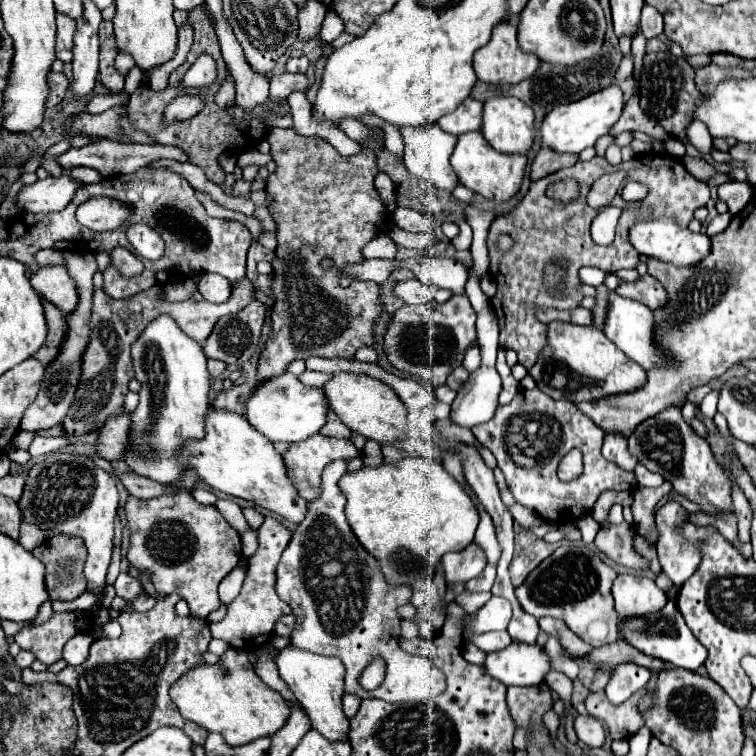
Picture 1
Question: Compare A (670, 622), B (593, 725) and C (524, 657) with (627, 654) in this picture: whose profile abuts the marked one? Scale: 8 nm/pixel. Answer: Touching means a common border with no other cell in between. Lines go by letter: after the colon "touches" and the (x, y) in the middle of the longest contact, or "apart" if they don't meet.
A: touches (642, 651)
B: apart
C: apart

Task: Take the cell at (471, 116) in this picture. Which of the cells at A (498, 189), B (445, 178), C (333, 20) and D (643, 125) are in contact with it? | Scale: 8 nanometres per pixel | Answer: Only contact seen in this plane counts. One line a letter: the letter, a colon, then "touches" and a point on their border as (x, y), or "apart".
A: touches (468, 131)
B: touches (446, 131)
C: apart
D: apart

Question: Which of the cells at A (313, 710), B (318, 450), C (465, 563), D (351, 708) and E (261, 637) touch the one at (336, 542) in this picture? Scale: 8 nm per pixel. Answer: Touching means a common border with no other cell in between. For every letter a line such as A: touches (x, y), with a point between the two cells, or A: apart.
A: touches (325, 655)
B: touches (321, 474)
C: apart
D: touches (353, 695)
E: touches (276, 577)

